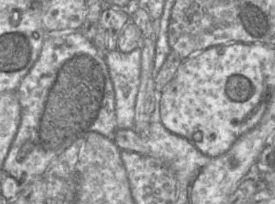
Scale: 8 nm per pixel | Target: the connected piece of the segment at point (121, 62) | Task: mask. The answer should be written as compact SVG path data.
M142 49L130 53L113 50L105 55L115 92L115 115L117 129L134 128L135 103L140 85Z

